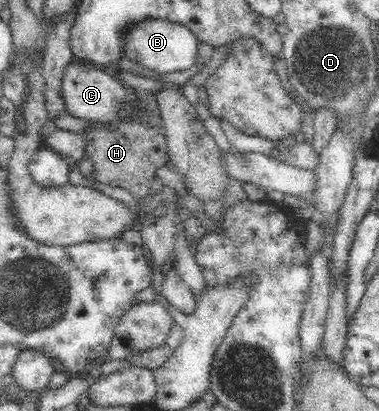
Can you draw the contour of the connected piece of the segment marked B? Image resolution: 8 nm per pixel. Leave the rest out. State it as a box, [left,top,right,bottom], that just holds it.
[124,19,198,73]

